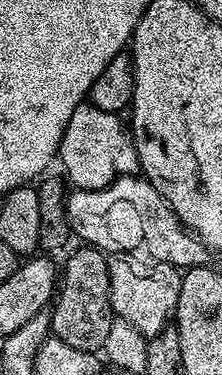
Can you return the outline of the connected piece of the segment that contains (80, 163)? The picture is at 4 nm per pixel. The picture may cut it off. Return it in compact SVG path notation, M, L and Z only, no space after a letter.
M82 105L71 113L67 129L61 138L59 164L65 170L64 178L79 191L98 191L124 175L137 175L137 150L130 128L120 123L117 115L92 105Z

